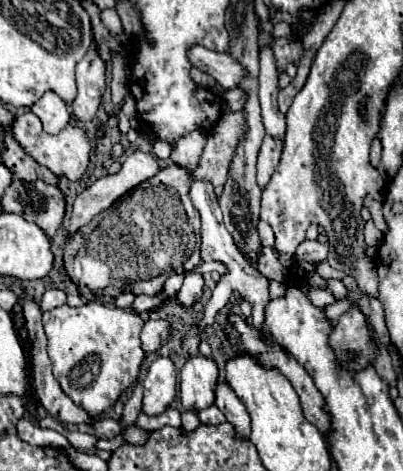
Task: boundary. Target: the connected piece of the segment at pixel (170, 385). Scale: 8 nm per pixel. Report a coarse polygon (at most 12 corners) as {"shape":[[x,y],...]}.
{"shape":[[158,357],[146,373],[146,415],[160,415],[176,397],[176,369]]}

